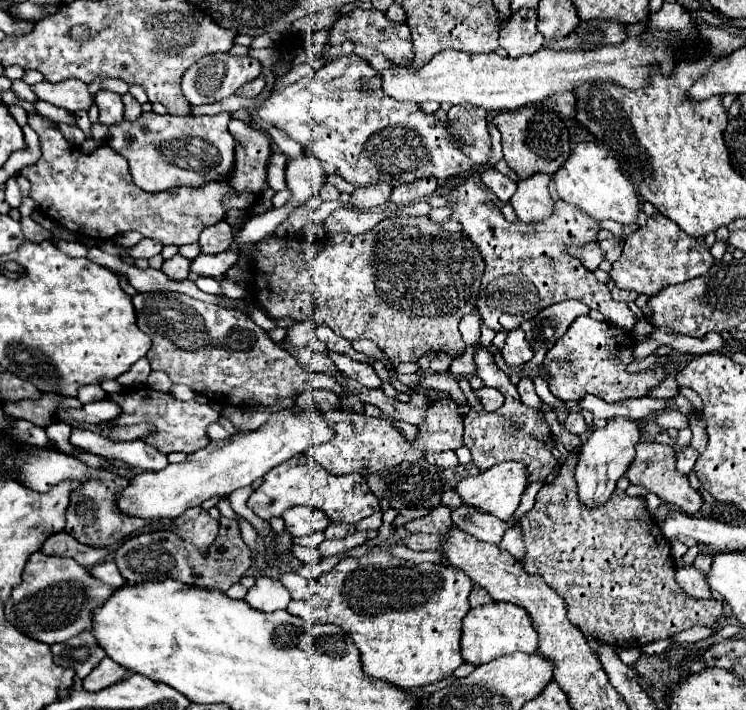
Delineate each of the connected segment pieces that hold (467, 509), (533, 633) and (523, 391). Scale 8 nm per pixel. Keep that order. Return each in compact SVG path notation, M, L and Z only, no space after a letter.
M466 503L452 509L452 521L460 531L494 545L500 543L502 535L510 527L510 521L500 521L494 515L488 515L486 511L480 511Z
M490 603L468 611L462 623L462 657L466 663L478 667L516 651L530 655L538 651L538 631L534 629L528 611L512 603Z
M522 377L520 383L518 383L518 393L520 393L520 399L526 407L532 407L532 409L540 409L542 407L542 401L540 397L536 395L534 391L534 383L530 377Z

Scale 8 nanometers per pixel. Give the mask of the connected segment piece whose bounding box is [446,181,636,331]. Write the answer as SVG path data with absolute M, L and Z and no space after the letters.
M464 181L450 189L446 197L452 201L450 219L462 225L462 233L478 247L486 271L482 275L482 287L478 291L478 313L486 327L492 331L512 331L520 323L532 319L538 311L560 303L564 299L578 299L590 309L598 309L608 323L630 331L636 325L636 317L626 303L614 301L610 289L600 283L592 271L588 271L576 257L570 257L564 245L580 245L596 239L598 223L584 215L578 207L558 201L548 219L536 223L508 221L494 205L492 195L474 181Z

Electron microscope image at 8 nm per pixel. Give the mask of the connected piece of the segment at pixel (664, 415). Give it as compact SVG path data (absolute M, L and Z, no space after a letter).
M669 409L662 411L662 413L656 413L654 423L666 429L680 430L689 426L689 418L678 410Z

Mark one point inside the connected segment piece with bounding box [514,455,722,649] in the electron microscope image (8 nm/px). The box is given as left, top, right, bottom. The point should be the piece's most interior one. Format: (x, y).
(611, 564)

